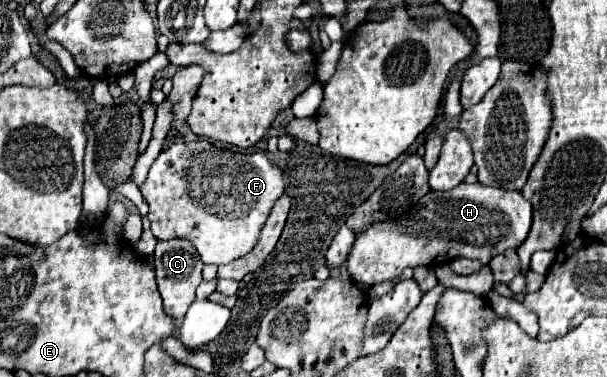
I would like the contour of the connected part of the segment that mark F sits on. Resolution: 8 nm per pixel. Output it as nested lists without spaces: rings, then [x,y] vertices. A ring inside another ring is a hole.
[[[208,140],[166,144],[140,186],[150,206],[148,220],[158,240],[190,240],[204,264],[228,264],[256,246],[272,204],[284,194],[286,182],[266,154],[222,150]]]

